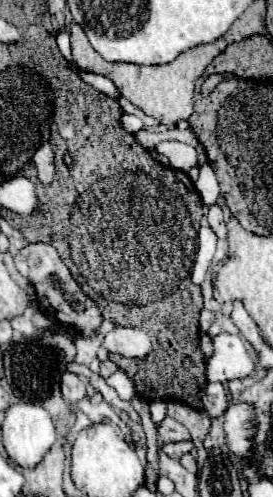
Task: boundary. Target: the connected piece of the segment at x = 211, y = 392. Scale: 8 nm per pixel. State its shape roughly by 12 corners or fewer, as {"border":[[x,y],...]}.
{"border":[[223,384],[199,390],[203,410],[217,418],[227,410]]}

